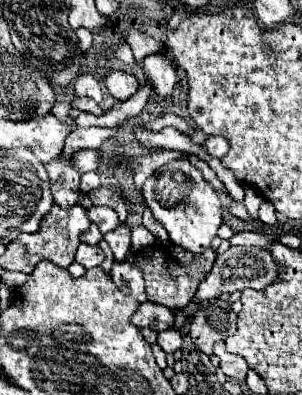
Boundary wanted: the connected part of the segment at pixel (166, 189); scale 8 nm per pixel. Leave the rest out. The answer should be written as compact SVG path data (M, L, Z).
M173 160L161 166L153 176L145 180L145 184L141 186L141 194L155 220L163 224L163 228L169 232L173 244L195 254L209 248L223 222L223 210L219 204L217 190L189 160Z

